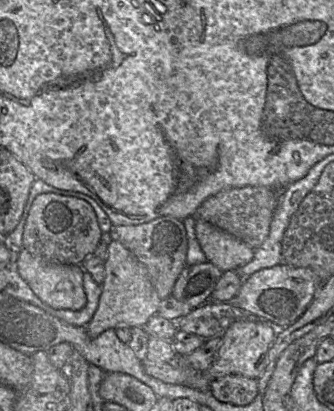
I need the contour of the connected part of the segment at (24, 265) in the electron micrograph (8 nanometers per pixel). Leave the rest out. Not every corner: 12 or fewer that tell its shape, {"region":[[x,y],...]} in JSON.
{"region":[[21,249],[17,269],[54,309],[87,302],[84,269]]}

